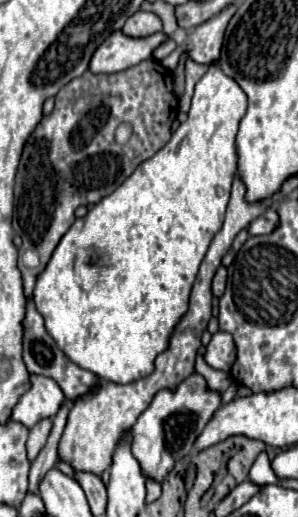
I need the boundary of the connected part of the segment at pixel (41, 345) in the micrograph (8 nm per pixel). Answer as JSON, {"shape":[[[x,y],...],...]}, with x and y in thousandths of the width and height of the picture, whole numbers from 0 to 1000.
{"shape":[[[94,584],[94,600],[87,600],[87,615],[81,615],[81,700],[101,723],[134,723],[134,727],[161,727],[174,735],[195,739],[195,747],[208,750],[208,758],[221,762],[221,770],[248,781],[262,770],[282,770],[309,750],[329,747],[329,731],[322,723],[255,708],[242,696],[228,696],[215,689],[215,681],[201,681],[201,673],[181,665],[181,658],[161,650],[154,634],[148,634],[148,619],[141,611],[121,603],[114,584]]]}

